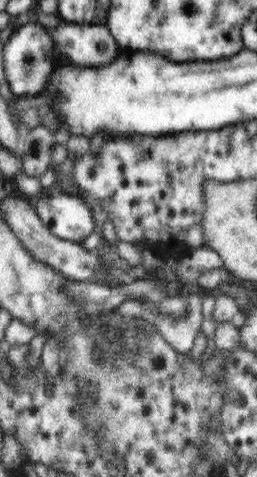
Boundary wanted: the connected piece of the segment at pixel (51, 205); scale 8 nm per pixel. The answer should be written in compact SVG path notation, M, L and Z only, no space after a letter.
M55 191L38 197L34 209L43 225L60 240L81 243L95 231L92 209L81 201L81 194L71 197L71 191L60 194Z

